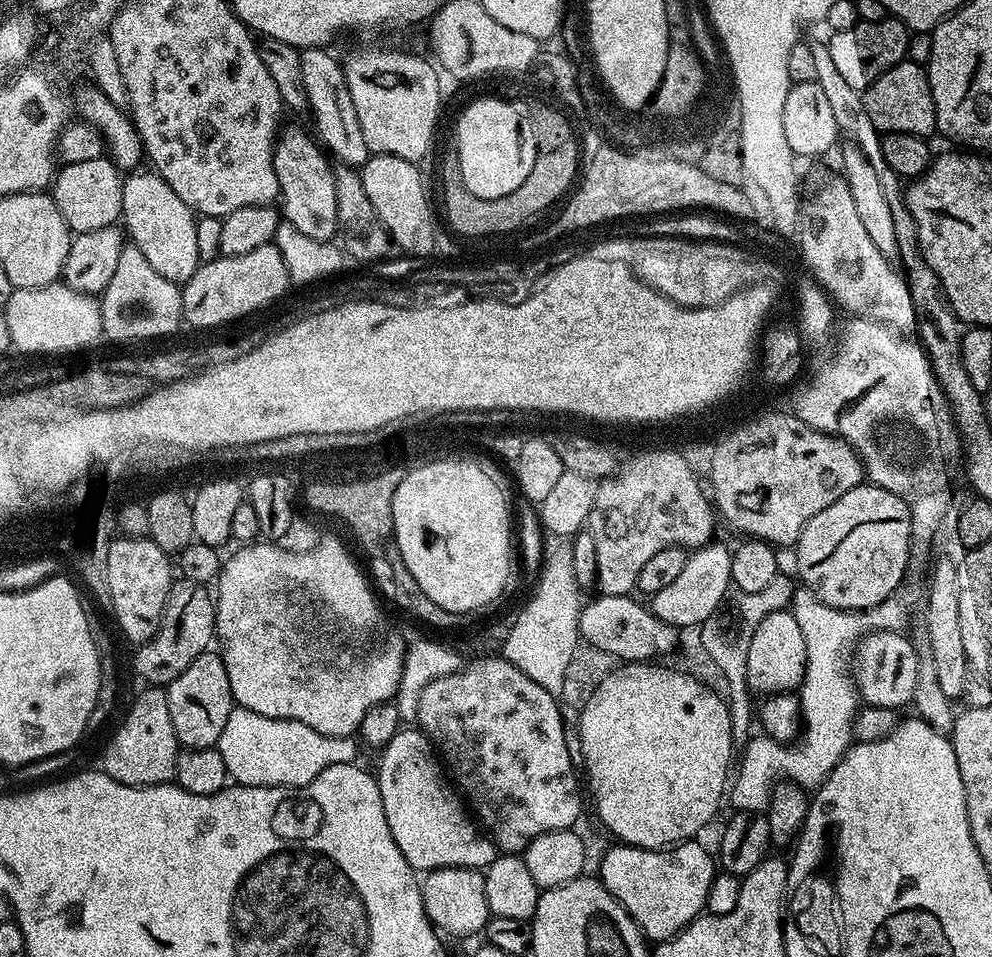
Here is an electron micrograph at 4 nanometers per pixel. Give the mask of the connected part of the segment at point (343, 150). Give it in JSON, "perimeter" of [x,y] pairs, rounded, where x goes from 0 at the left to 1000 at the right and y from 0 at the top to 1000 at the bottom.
{"perimeter":[[[330,49],[308,50],[302,56],[311,116],[316,122],[319,120],[318,141],[336,164],[339,162],[343,166],[344,172],[365,173],[373,162],[369,144],[365,140],[365,132],[361,132],[361,119],[357,119],[357,106],[354,104],[353,94],[349,90],[344,64],[339,64],[331,53]]]}

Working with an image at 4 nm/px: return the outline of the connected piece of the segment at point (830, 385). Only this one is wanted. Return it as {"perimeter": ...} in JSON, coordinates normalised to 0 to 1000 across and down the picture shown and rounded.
{"perimeter":[[[870,332],[856,335],[847,351],[843,373],[799,416],[797,429],[813,445],[842,454],[855,463],[869,483],[876,506],[884,506],[889,512],[912,520],[955,511],[956,501],[970,485],[970,461],[930,359],[918,350],[908,350],[896,339]]]}

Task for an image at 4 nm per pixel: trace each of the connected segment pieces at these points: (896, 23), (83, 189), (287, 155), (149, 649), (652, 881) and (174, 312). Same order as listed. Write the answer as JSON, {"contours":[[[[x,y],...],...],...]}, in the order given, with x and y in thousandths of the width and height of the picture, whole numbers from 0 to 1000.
{"contours":[[[[902,19],[889,23],[873,23],[857,27],[857,31],[845,31],[834,39],[837,61],[841,69],[856,88],[873,94],[886,79],[893,77],[901,68],[907,66],[915,56],[915,39],[917,34],[911,24]]],[[[101,163],[89,169],[65,171],[57,179],[51,193],[52,210],[63,219],[74,243],[103,240],[103,236],[117,234],[123,226],[123,199],[125,190],[122,177],[112,166]]],[[[289,134],[279,141],[278,150],[274,154],[276,182],[280,182],[282,195],[281,208],[286,209],[285,229],[310,249],[334,252],[340,246],[341,232],[336,170],[331,169],[328,156],[314,141],[310,143],[302,134]]],[[[178,605],[173,611],[163,650],[148,671],[140,674],[137,681],[137,702],[153,717],[168,717],[200,683],[215,676],[218,662],[218,628],[215,620],[205,610],[194,606]]],[[[696,877],[691,878],[689,882],[658,888],[621,880],[605,899],[604,920],[609,923],[611,930],[615,930],[619,939],[633,952],[635,959],[654,983],[677,981],[712,950],[712,934],[716,934],[716,922],[723,913],[724,903],[719,891],[717,894],[708,883],[702,881],[706,880]]],[[[126,254],[119,278],[100,310],[104,350],[113,355],[157,355],[183,340],[185,307],[182,298],[171,295],[151,278],[147,265],[135,254]]]]}

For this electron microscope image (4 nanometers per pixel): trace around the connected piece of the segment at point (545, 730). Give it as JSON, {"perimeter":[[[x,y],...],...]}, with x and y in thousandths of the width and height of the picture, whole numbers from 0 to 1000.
{"perimeter":[[[490,684],[475,692],[473,698],[471,695],[453,706],[443,706],[427,718],[418,755],[435,774],[459,822],[470,833],[471,843],[496,881],[505,891],[524,892],[538,876],[551,869],[568,869],[580,862],[577,860],[585,853],[587,819],[581,816],[583,805],[575,796],[575,784],[571,784],[571,771],[567,771],[561,728],[507,684]]]}

